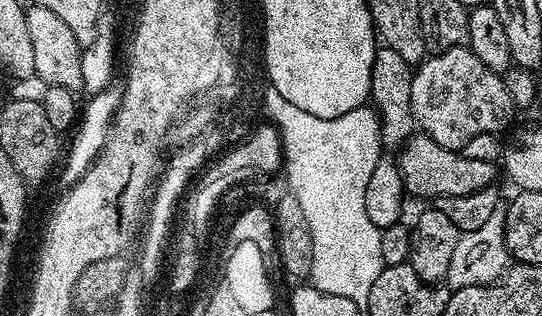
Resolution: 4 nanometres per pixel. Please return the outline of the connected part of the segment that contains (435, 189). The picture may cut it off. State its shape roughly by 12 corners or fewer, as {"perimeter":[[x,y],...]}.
{"perimeter":[[419,131],[398,150],[406,192],[434,199],[492,188],[496,162]]}

